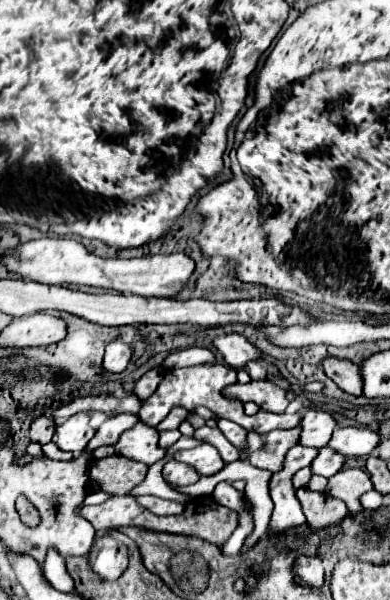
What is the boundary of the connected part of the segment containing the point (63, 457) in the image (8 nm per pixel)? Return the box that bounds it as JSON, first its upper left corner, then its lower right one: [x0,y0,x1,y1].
[43,441,73,461]

